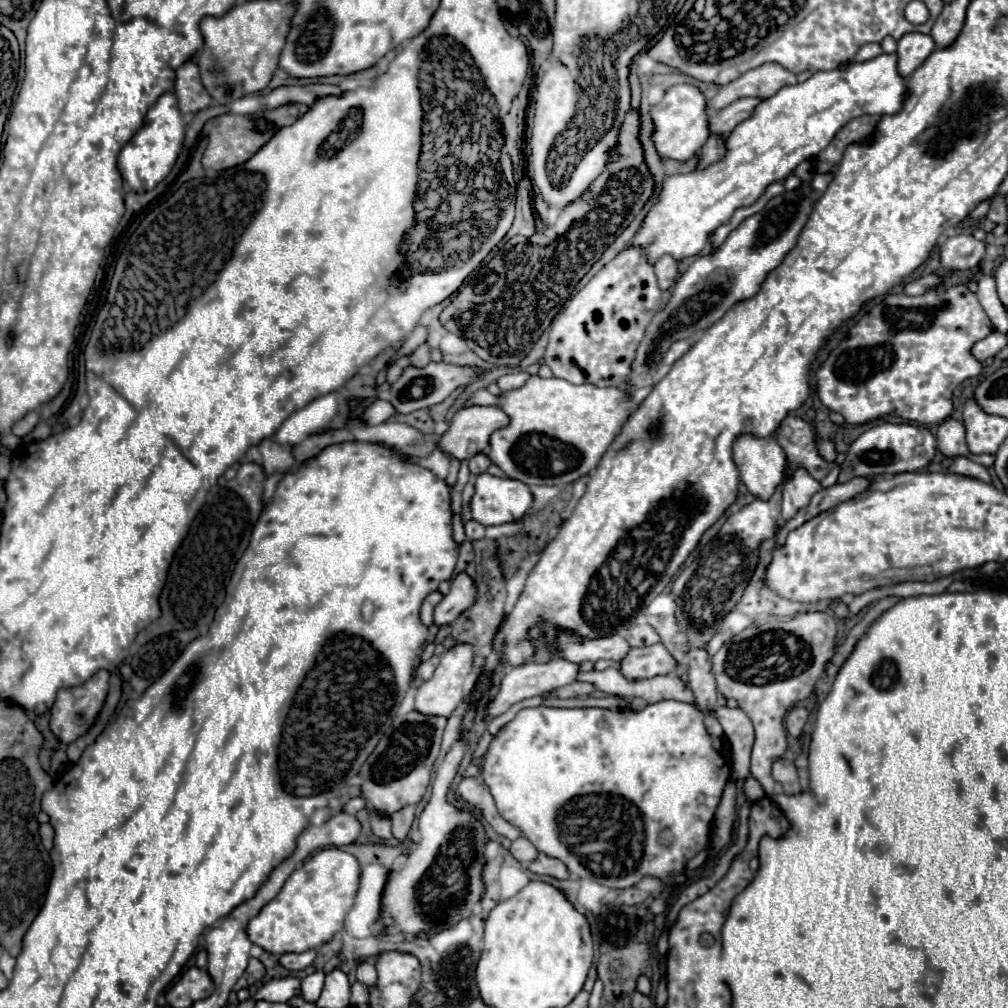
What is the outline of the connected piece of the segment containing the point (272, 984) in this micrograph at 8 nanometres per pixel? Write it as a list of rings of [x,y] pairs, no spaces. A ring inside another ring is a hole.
[[[284,977],[284,979],[272,979],[266,985],[258,989],[254,997],[268,997],[268,1001],[288,1001],[300,991],[300,979]]]

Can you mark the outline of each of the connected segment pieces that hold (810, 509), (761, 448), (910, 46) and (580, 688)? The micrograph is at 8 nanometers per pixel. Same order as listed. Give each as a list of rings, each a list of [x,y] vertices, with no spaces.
[[[856,477],[856,479],[850,479],[850,481],[844,483],[844,485],[832,485],[832,487],[828,487],[828,489],[820,489],[820,491],[812,497],[810,505],[804,507],[804,509],[800,509],[798,515],[796,515],[794,519],[790,519],[790,521],[780,529],[778,545],[784,545],[786,535],[788,535],[790,531],[794,531],[796,527],[800,527],[802,523],[806,523],[808,519],[814,519],[816,515],[820,515],[820,513],[836,507],[838,503],[852,499],[854,495],[862,493],[866,487],[868,487],[868,479],[866,479],[866,477]]]
[[[740,435],[734,443],[734,463],[740,471],[740,479],[746,485],[746,489],[762,499],[768,501],[774,493],[774,489],[780,485],[780,481],[784,479],[784,469],[786,469],[786,455],[782,451],[782,447],[776,443],[774,437],[752,437],[752,435]]]
[[[908,33],[898,39],[898,71],[900,75],[908,77],[932,51],[936,43],[930,35],[924,33]]]
[[[574,681],[566,687],[560,687],[556,691],[552,691],[556,697],[580,697],[580,695],[590,695],[594,693],[596,687],[592,683],[582,683],[582,681]]]

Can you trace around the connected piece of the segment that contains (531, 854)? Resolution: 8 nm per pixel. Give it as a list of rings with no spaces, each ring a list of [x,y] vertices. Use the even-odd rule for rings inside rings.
[[[520,837],[520,839],[516,839],[514,843],[512,843],[512,847],[510,847],[510,853],[520,861],[520,863],[530,863],[532,859],[536,859],[536,855],[538,855],[538,851],[536,851],[536,847],[532,847],[532,843],[526,839],[526,837]]]

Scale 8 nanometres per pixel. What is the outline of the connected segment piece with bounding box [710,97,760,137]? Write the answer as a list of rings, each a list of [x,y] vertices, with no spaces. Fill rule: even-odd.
[[[744,97],[744,99],[738,99],[736,103],[730,103],[728,107],[720,109],[718,113],[714,113],[710,117],[710,131],[720,133],[722,137],[728,137],[740,121],[744,121],[744,119],[748,119],[748,115],[752,115],[752,111],[756,109],[756,103],[760,103],[760,99]]]

